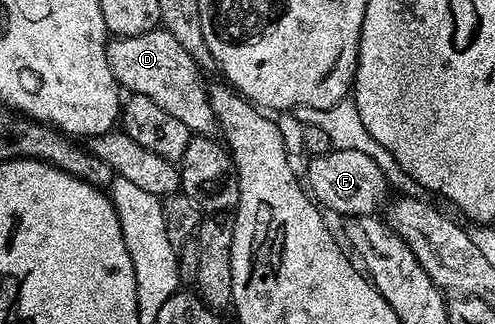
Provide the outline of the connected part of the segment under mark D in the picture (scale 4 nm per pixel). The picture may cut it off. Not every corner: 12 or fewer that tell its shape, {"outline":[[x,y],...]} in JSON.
{"outline":[[156,27],[107,42],[115,82],[181,119],[217,122],[204,74]]}

